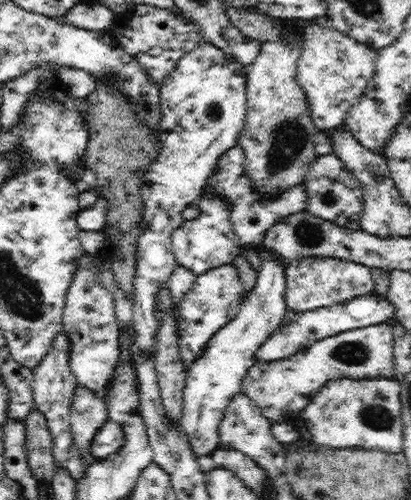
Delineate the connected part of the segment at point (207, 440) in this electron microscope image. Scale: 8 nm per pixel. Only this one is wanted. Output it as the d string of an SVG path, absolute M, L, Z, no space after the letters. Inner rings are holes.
M262 248L259 251L259 257L262 259L262 266L260 266L260 270L257 270L257 283L253 290L243 298L238 314L214 334L213 340L207 345L204 356L200 356L198 360L194 361L186 375L180 427L186 433L187 442L190 443L195 458L199 456L212 458L213 452L220 446L219 426L225 415L226 407L234 396L241 393L242 381L258 359L256 358L257 350L263 346L264 342L267 342L269 336L283 323L283 319L290 315L288 304L285 301L288 277L285 275L286 265L280 261L281 255L278 255L274 249Z

